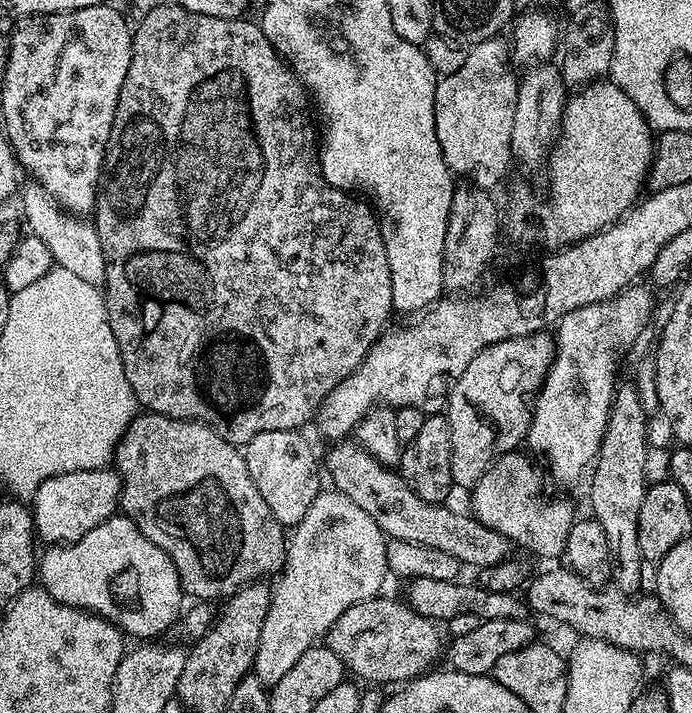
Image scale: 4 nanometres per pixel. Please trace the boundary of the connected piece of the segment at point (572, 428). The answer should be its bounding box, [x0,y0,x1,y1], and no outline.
[526,286,653,484]

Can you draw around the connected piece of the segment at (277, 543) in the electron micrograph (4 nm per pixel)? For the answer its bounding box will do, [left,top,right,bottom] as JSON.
[114,411,286,602]

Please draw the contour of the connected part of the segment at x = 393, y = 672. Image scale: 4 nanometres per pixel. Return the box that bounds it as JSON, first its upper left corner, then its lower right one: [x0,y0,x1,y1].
[326,596,444,684]

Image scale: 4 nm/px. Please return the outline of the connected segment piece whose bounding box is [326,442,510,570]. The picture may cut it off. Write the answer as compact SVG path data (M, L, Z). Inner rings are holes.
M336 442L328 452L326 476L332 479L331 487L346 494L350 502L362 506L374 522L384 531L385 537L406 542L418 542L422 546L434 546L445 554L454 554L461 565L487 570L502 562L509 555L510 541L492 528L477 520L471 514L463 516L460 512L444 504L428 504L405 482L399 471L378 462L359 443Z

